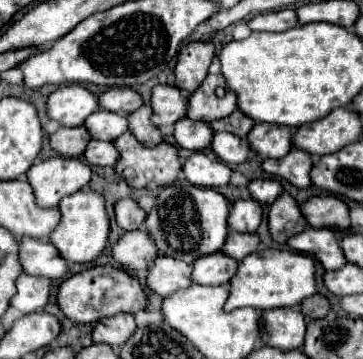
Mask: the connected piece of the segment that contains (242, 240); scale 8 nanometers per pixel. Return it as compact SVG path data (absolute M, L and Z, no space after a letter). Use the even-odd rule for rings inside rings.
M228 233L226 243L222 247L222 251L230 257L234 257L236 261L242 261L246 255L254 253L260 247L260 237L256 233Z

